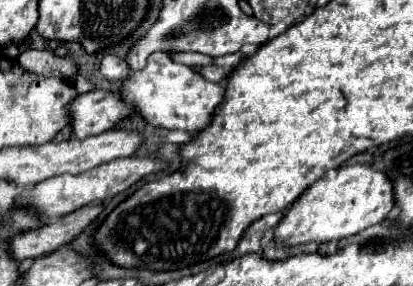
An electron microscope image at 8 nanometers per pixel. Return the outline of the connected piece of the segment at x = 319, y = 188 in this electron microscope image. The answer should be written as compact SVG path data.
M366 164L342 166L336 176L320 178L308 186L304 194L284 210L284 216L274 230L274 242L298 246L306 242L322 244L342 240L368 226L380 224L392 208L392 184L388 184L388 178L382 172L372 170Z

